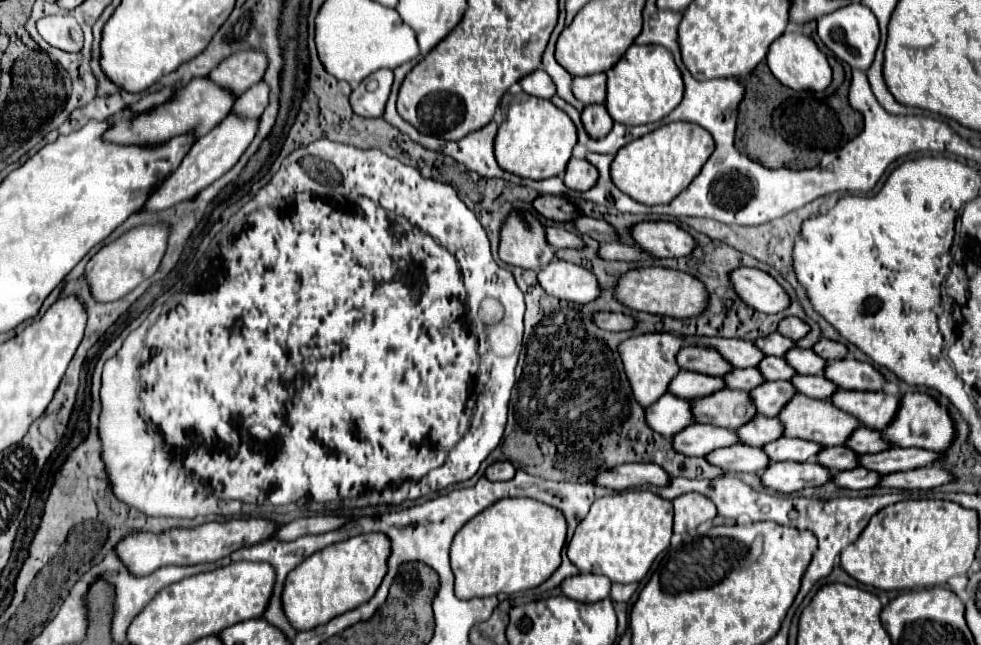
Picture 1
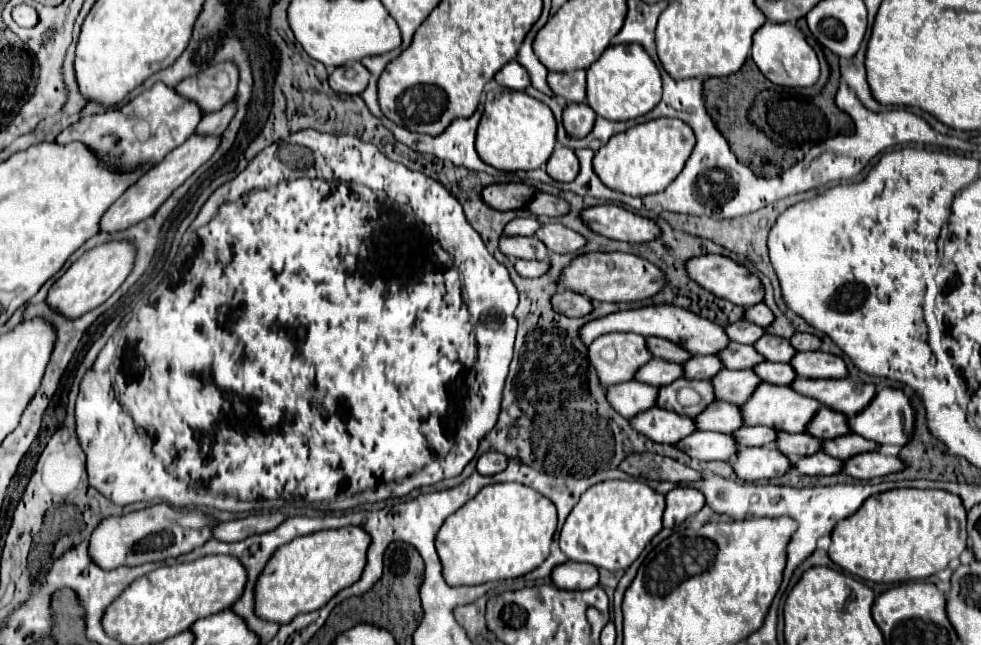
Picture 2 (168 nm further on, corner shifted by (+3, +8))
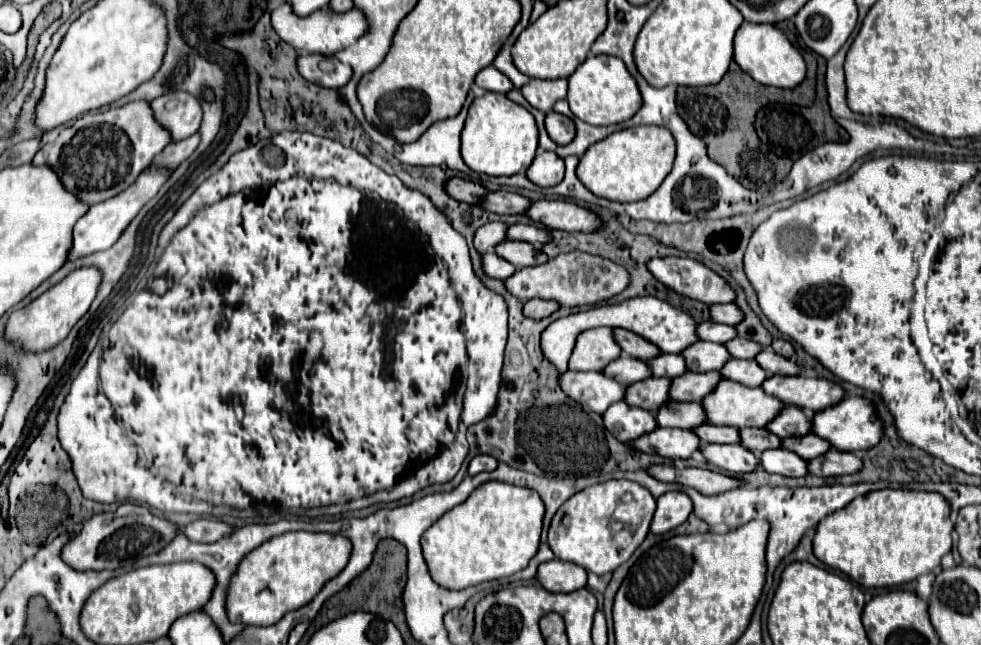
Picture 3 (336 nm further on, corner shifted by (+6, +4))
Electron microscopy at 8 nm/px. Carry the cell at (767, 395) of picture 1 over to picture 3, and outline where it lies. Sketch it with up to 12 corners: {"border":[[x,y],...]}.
{"border":[[720,371],[684,373],[672,399],[702,401],[722,381]]}

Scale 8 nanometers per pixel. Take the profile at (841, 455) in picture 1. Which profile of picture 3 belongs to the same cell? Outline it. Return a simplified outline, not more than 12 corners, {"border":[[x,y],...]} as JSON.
{"border":[[742,429],[742,445],[758,457],[780,449],[782,439],[768,429]]}

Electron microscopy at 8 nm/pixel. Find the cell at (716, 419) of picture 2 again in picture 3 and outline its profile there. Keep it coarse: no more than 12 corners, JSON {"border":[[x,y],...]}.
{"border":[[702,403],[664,405],[660,427],[696,429],[708,423]]}

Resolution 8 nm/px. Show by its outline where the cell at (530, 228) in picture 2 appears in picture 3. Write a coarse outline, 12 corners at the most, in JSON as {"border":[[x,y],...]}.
{"border":[[488,223],[476,231],[480,253],[492,251],[506,239],[506,223]]}

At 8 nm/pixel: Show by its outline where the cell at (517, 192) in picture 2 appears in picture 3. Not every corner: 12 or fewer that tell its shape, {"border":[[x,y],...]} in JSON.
{"border":[[452,179],[448,195],[468,205],[480,205],[490,191],[478,183]]}

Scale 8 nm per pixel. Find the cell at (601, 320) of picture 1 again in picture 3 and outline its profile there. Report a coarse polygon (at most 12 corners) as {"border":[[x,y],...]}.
{"border":[[528,299],[524,315],[550,317],[560,309],[556,301]]}

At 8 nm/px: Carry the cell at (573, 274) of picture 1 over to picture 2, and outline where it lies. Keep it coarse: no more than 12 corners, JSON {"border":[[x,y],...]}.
{"border":[[515,261],[521,277],[541,277],[549,269],[547,261]]}

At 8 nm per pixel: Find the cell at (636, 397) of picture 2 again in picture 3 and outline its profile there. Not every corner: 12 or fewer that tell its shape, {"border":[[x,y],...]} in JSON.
{"border":[[566,371],[568,397],[604,413],[624,401],[626,387],[602,373]]}

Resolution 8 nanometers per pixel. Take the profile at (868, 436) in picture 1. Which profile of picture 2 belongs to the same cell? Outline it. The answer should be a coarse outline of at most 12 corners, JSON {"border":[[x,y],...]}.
{"border":[[823,407],[807,433],[833,439],[849,433],[843,413]]}

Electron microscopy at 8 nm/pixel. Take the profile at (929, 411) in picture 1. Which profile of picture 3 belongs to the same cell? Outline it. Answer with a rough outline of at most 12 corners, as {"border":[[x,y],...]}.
{"border":[[846,397],[816,413],[818,437],[840,451],[868,451],[884,435],[874,405]]}

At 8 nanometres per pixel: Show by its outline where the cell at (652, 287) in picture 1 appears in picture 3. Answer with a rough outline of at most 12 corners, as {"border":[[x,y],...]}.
{"border":[[584,251],[520,269],[506,281],[524,301],[602,303],[630,285],[622,265]]}

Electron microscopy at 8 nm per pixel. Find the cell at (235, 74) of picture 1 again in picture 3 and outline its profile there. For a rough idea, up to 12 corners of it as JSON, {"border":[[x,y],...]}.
{"border":[[168,91],[152,101],[174,141],[200,129],[196,95]]}

